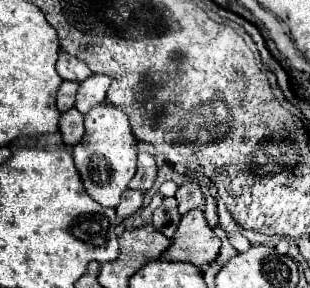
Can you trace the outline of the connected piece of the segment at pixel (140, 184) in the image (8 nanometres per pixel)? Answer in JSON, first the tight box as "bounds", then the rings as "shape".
{"bounds":[128,152,156,190],"shape":[[[138,152],[138,172],[136,176],[132,178],[132,182],[128,184],[128,188],[134,188],[134,190],[150,190],[154,186],[154,180],[156,180],[156,162],[154,158],[148,154],[148,152]]]}

